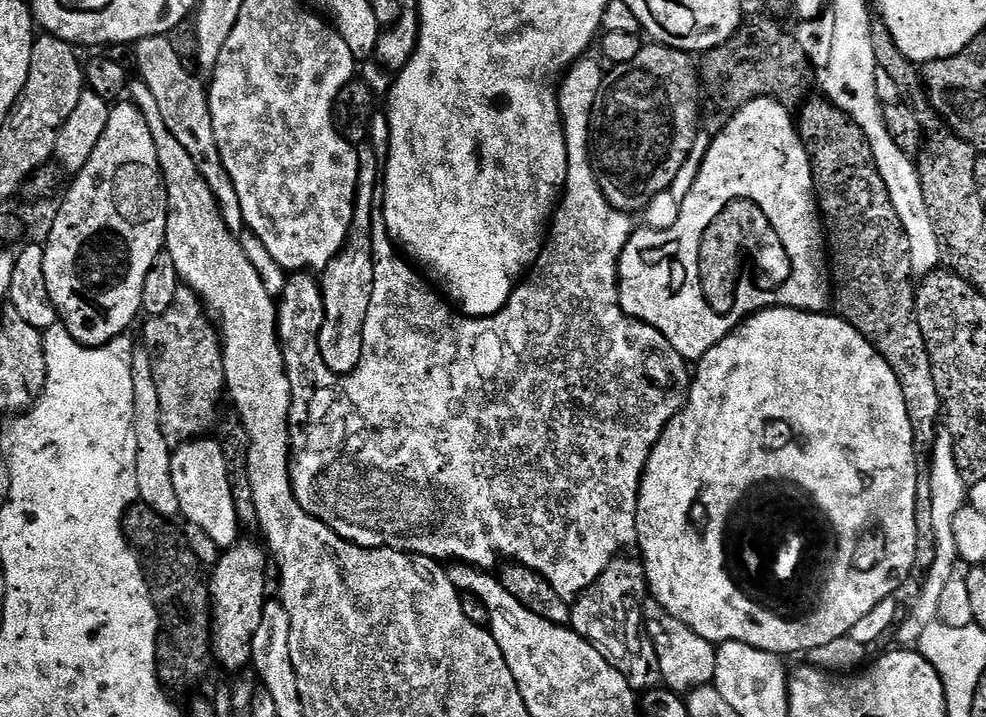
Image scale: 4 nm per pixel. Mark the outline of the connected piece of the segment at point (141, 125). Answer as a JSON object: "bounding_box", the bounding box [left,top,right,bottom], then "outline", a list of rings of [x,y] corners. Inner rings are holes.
{"bounding_box":[44,102,168,348],"outline":[[[120,102],[109,111],[106,131],[98,138],[90,162],[75,173],[73,180],[68,193],[62,196],[57,221],[44,244],[46,290],[50,290],[50,302],[54,302],[65,330],[79,344],[97,348],[125,335],[136,315],[141,315],[146,274],[150,274],[154,258],[165,251],[168,195],[158,166],[158,150],[154,150],[154,134],[150,134],[150,126],[146,126],[146,118],[136,104]]]}

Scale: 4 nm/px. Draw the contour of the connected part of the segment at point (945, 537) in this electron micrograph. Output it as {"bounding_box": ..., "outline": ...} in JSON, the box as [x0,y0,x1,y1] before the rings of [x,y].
{"bounding_box":[895,430,966,646],"outline":[[[947,430],[941,431],[936,437],[936,444],[932,448],[932,473],[931,473],[931,495],[934,502],[934,527],[937,531],[937,549],[935,551],[934,566],[931,566],[924,580],[919,585],[920,593],[908,612],[908,617],[899,621],[895,629],[897,645],[916,646],[919,645],[922,633],[926,626],[937,623],[938,605],[942,599],[944,587],[950,583],[950,578],[957,575],[956,564],[961,563],[958,546],[955,545],[954,518],[966,504],[966,481],[964,475],[958,470],[958,462],[952,445],[952,435]]]}

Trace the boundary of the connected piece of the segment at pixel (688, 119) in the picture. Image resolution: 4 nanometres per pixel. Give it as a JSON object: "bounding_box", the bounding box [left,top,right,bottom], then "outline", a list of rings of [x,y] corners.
{"bounding_box":[592,44,702,214],"outline":[[[664,44],[649,45],[641,47],[634,62],[615,65],[605,75],[592,108],[592,171],[610,206],[633,214],[643,213],[650,201],[669,191],[679,178],[696,144],[702,103],[693,57]]]}

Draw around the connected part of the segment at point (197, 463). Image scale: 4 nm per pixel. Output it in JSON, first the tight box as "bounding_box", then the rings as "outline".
{"bounding_box":[172,438,242,549],"outline":[[[188,438],[172,453],[172,481],[174,490],[178,493],[180,516],[187,523],[202,526],[210,538],[214,538],[220,549],[233,548],[242,536],[242,525],[238,514],[234,510],[234,494],[230,494],[230,482],[226,474],[226,458],[222,458],[222,446],[219,439]]]}

